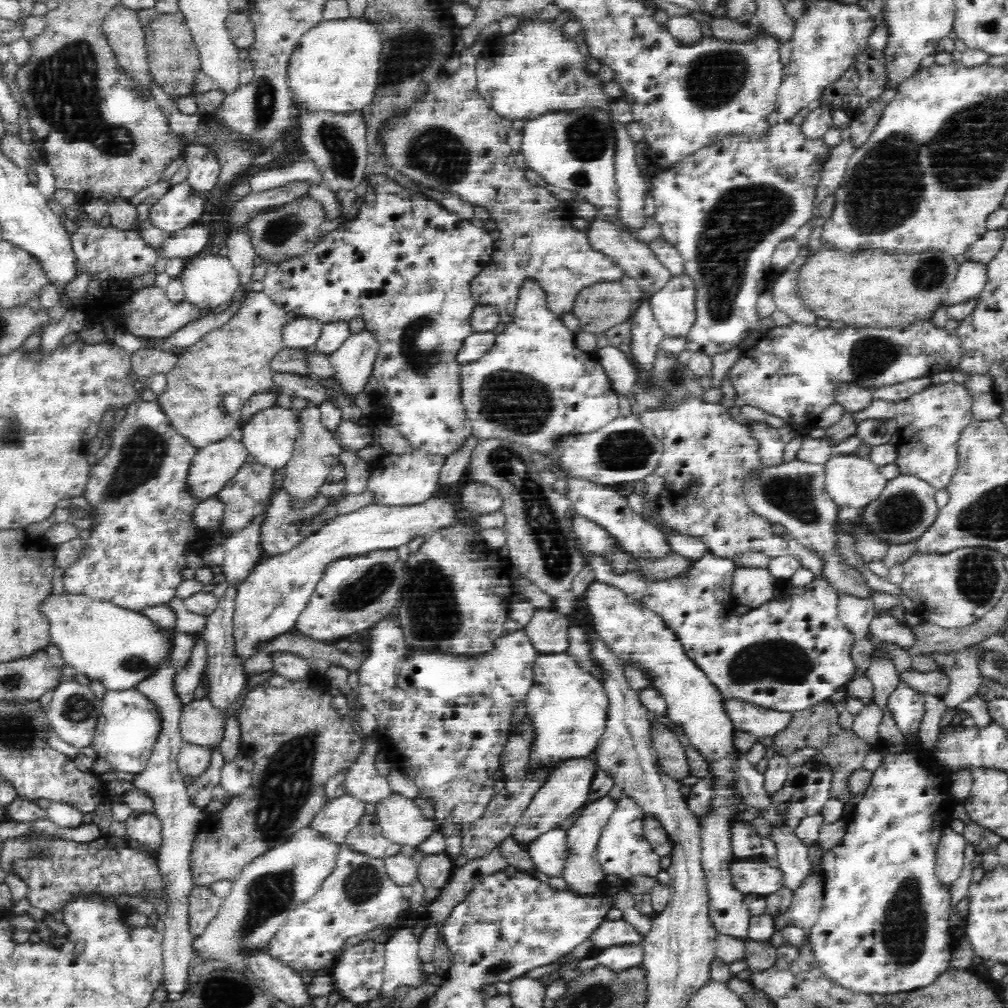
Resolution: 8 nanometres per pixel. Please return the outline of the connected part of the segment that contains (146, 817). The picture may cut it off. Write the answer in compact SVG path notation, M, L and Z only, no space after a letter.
M134 811L130 818L125 821L127 828L127 838L133 838L141 842L146 848L158 850L160 840L162 840L161 823L152 813Z

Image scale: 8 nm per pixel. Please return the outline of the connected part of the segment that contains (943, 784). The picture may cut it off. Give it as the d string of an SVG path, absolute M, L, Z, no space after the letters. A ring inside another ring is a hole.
M900 681L897 688L888 696L888 710L896 721L897 727L903 735L904 751L892 753L892 756L882 760L882 766L874 772L872 784L863 795L863 798L856 803L854 814L848 819L846 826L846 836L842 842L827 850L821 857L821 865L824 869L824 898L823 907L820 911L818 920L808 932L808 942L812 947L816 962L822 975L826 975L836 984L851 990L853 993L862 994L896 994L896 992L910 992L925 986L931 985L940 974L946 972L950 967L951 956L956 947L956 938L948 934L948 918L950 918L951 899L949 888L941 886L936 878L936 849L942 836L942 830L950 823L952 816L952 806L957 802L950 793L948 775L943 772L943 767L939 765L933 756L929 756L918 743L907 744L908 735L917 734L920 720L924 716L924 695L916 692L908 684Z

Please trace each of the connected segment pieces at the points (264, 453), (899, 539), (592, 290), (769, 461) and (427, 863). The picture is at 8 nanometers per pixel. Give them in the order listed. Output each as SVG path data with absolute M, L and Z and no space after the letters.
M272 406L254 414L244 425L239 426L238 437L244 443L250 456L254 456L256 463L270 466L273 469L284 469L286 462L292 456L293 446L296 442L300 427L298 416L291 410Z
M900 474L887 481L884 490L875 501L863 508L865 523L869 526L872 534L883 538L890 544L904 544L920 538L925 530L936 520L938 505L934 499L935 488L920 478Z
M600 282L581 290L572 313L580 320L582 332L597 335L630 321L634 303L634 296L621 282Z
M745 422L750 435L758 443L758 457L763 466L780 466L783 463L785 443L778 435L778 429L766 422Z
M445 852L425 855L417 863L416 879L424 888L432 887L441 890L453 875L454 869L452 859Z

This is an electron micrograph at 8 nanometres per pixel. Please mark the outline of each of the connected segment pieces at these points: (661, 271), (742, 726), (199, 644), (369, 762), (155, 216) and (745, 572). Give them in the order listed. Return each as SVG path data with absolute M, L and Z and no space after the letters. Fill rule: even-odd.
M595 218L589 224L587 230L587 239L594 250L600 251L608 258L611 258L622 271L626 272L629 278L635 280L640 293L646 298L652 297L656 292L660 292L664 286L667 286L668 280L673 278L670 271L662 265L658 257L652 252L652 249L644 242L632 237L631 232L622 231L618 225L612 222L606 222L604 219Z
M736 699L725 700L725 709L732 719L735 730L749 732L757 739L776 736L792 720L792 712L761 709Z
M200 636L192 649L188 662L174 672L172 687L176 697L180 699L180 710L200 697L200 686L204 680L204 670L207 668L207 645Z
M370 736L369 740L364 743L362 756L347 771L343 783L346 796L356 798L366 804L378 802L393 794L387 778L380 776L375 768L375 761L380 753L375 737Z
M188 180L170 185L167 192L149 210L149 220L170 234L195 224L199 220L204 199Z
M736 567L731 584L731 597L736 605L750 609L762 606L773 599L776 580L768 568Z

